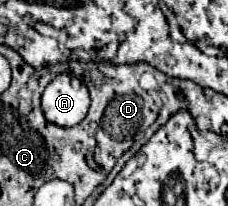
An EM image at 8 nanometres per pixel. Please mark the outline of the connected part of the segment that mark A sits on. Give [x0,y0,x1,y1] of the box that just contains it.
[41,74,89,126]

